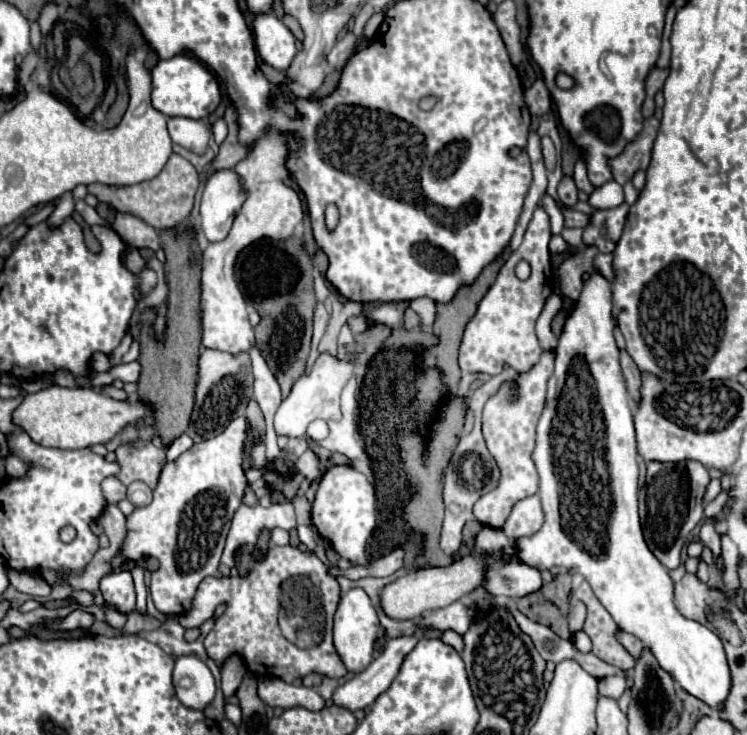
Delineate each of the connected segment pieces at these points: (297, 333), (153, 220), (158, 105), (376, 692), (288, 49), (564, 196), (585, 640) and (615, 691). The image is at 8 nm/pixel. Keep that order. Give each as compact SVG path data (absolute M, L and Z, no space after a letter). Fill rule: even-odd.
M293 235L283 241L255 241L241 251L237 267L245 297L253 301L261 315L261 321L255 327L255 343L269 367L275 371L283 397L287 397L295 379L305 373L305 361L311 345L313 309L317 303L313 289L313 261L303 247L303 239Z
M171 153L163 171L151 181L143 181L129 187L109 187L101 183L93 183L89 185L89 193L93 193L99 201L111 205L113 209L123 213L133 213L141 217L147 225L163 231L163 229L179 227L189 217L197 187L199 187L199 173L195 171L195 167L185 157Z
M175 55L171 59L163 59L153 67L151 75L153 75L153 95L151 95L153 107L167 117L205 119L221 103L221 89L213 71L193 57Z
M421 631L415 635L415 637L397 637L397 639L389 639L383 647L383 651L371 661L371 665L363 671L363 673L357 673L353 679L349 679L347 683L339 685L333 693L333 703L339 705L339 707L345 707L349 711L357 711L357 709L365 709L369 707L389 685L391 681L395 679L395 675L399 673L399 665L403 663L403 657L415 647L415 643L419 641L421 637Z
M273 13L255 17L253 37L255 49L267 65L279 71L285 71L291 65L291 59L297 53L295 37Z
M565 175L563 179L561 179L561 183L559 183L559 199L567 205L567 207L573 207L575 203L577 203L577 187L575 187L575 181L573 181L573 177L569 177L569 175Z
M575 631L573 633L573 647L581 653L589 653L592 650L592 642L585 631Z
M607 677L599 681L599 691L601 695L611 695L613 699L619 699L625 691L625 677Z

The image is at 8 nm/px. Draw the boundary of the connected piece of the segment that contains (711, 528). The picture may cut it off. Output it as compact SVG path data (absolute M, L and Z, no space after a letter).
M705 523L701 525L701 533L699 533L703 545L707 545L711 551L713 551L713 557L715 561L721 557L721 541L719 541L719 535L715 531L715 523Z

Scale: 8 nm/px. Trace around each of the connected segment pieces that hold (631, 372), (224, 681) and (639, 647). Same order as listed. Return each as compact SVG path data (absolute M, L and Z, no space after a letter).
M621 349L621 371L629 389L629 397L631 399L639 399L639 387L641 387L641 373L639 367L635 365L635 361L629 357L629 353L625 349Z
M233 655L233 657L223 665L223 669L221 669L221 691L223 691L225 699L229 699L229 697L237 691L241 679L243 679L243 675L245 675L245 671L247 671L247 669L245 669L243 661L241 661L237 655Z
M617 631L617 641L619 641L629 653L633 653L635 659L641 657L641 653L643 653L643 643L641 643L639 639L635 639L633 635L629 635L629 633L625 633L625 631Z

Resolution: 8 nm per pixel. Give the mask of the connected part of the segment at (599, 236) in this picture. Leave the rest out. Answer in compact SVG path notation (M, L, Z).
M621 203L619 207L591 213L591 223L585 227L583 241L587 245L595 245L601 253L611 253L619 241L619 235L623 233L627 211L629 205Z

